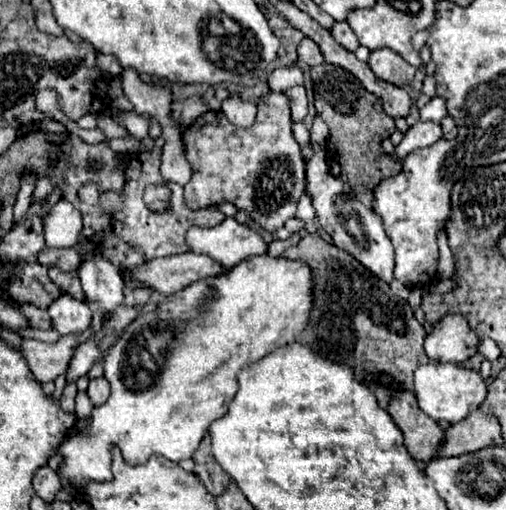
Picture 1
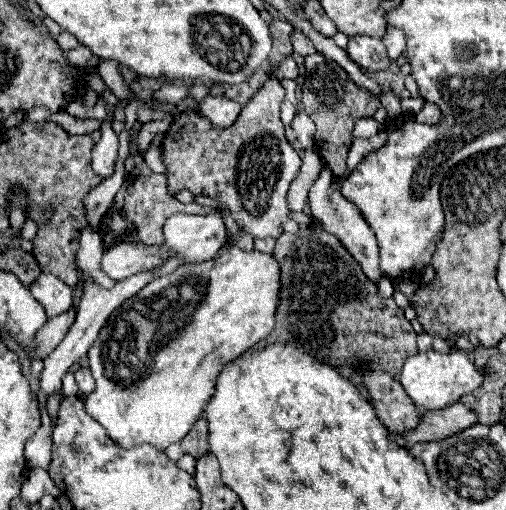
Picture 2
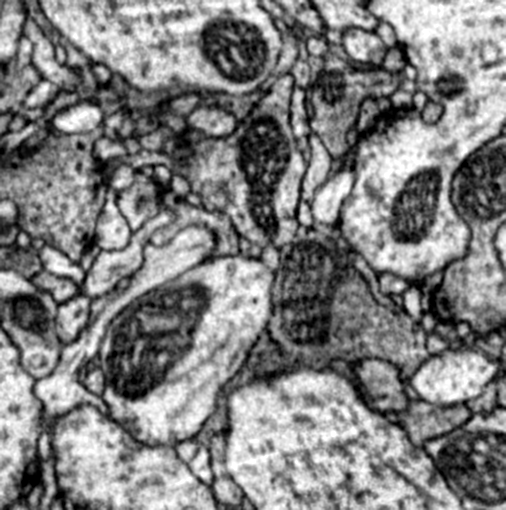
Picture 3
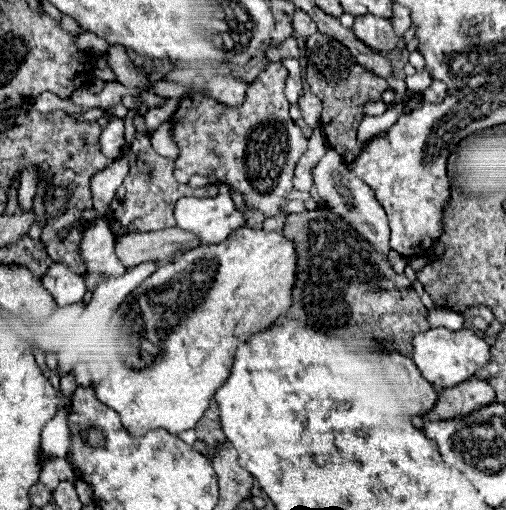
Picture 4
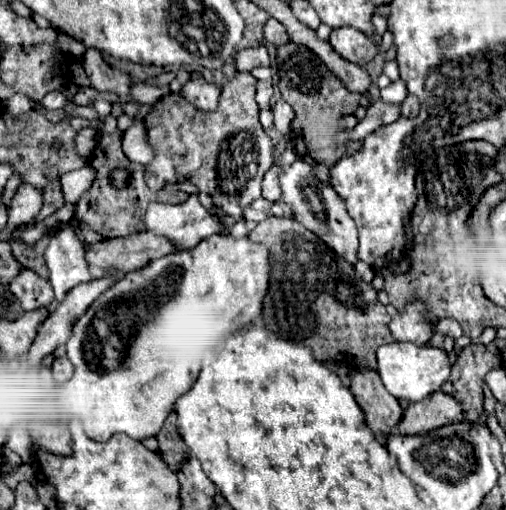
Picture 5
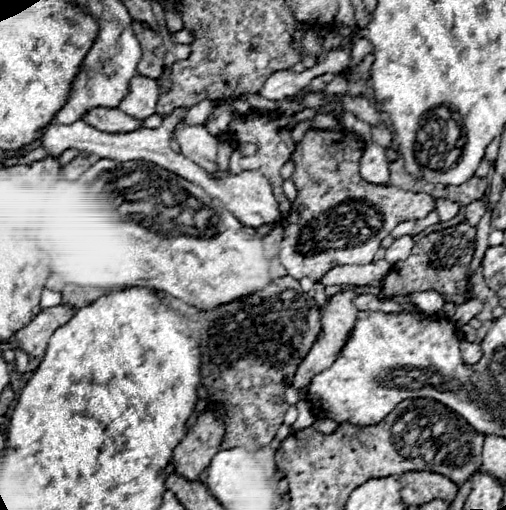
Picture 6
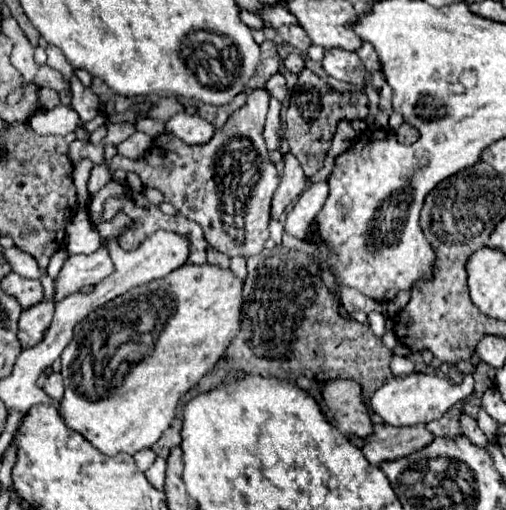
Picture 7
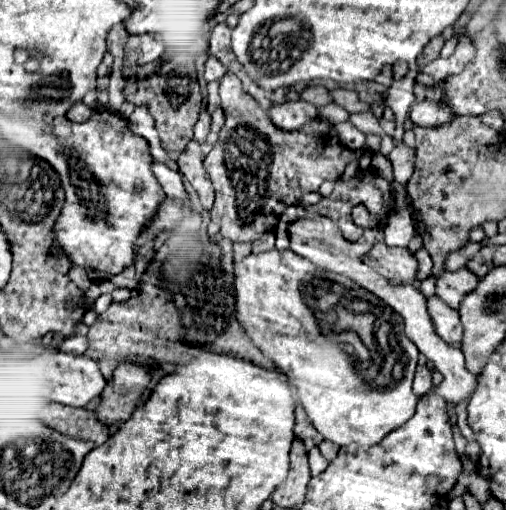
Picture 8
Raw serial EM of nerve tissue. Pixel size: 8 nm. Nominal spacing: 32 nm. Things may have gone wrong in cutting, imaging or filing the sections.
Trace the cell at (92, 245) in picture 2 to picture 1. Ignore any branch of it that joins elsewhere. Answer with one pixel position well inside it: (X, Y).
(103, 283)

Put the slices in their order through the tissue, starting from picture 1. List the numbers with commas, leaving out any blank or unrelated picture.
1, 5, 4, 2, 6, 8, 7, 3

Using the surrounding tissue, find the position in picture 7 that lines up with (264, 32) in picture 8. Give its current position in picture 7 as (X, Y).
(225, 46)

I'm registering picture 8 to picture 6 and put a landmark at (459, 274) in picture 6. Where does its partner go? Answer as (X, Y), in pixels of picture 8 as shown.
(152, 87)

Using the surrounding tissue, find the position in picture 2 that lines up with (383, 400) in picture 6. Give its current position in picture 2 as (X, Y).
(430, 212)

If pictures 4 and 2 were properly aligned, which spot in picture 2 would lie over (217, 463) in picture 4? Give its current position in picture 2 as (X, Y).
(201, 480)

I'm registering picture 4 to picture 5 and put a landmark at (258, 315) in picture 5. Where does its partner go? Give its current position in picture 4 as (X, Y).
(292, 307)

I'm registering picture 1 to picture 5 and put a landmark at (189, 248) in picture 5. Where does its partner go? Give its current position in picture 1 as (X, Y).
(226, 268)

